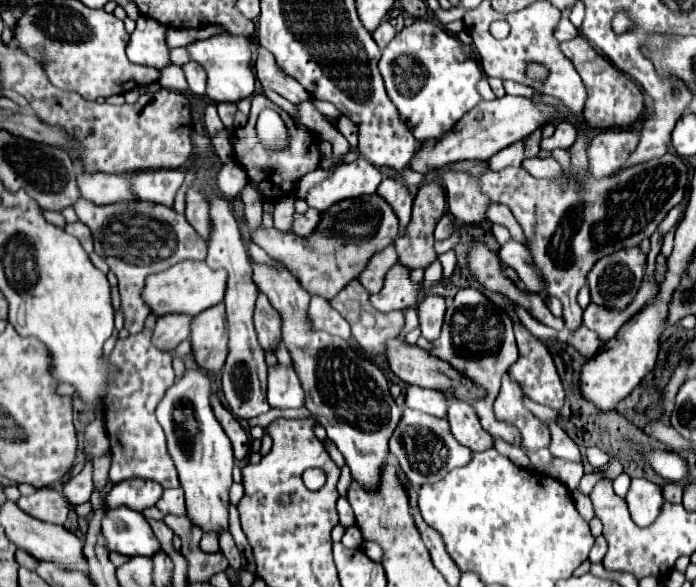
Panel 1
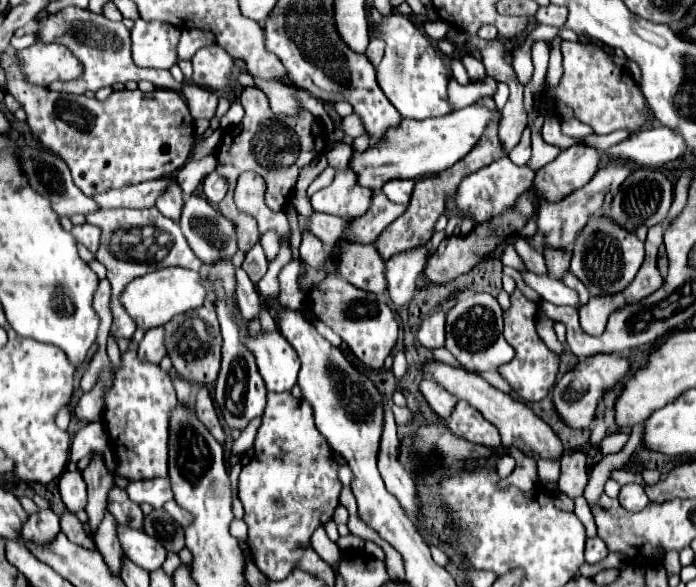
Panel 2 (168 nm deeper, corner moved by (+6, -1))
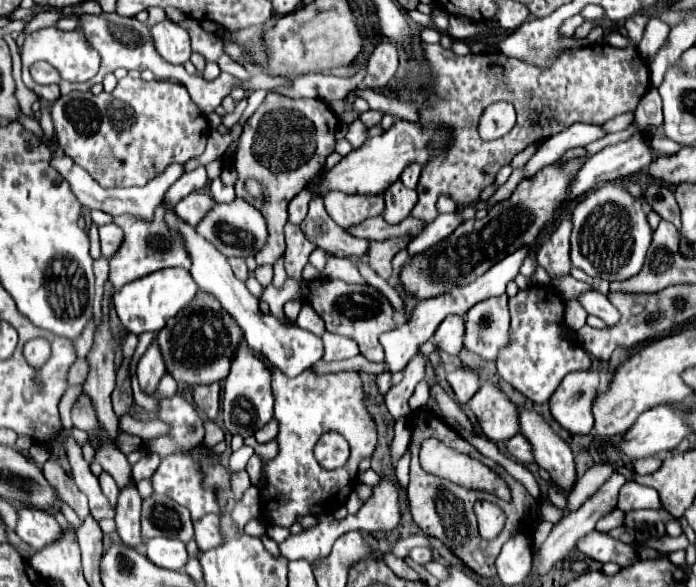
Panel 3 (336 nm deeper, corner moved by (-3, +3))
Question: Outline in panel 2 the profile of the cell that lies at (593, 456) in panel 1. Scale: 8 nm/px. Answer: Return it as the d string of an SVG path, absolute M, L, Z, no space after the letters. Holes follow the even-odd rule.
M605 413L602 414L598 414L596 416L596 425L594 427L594 429L591 431L591 436L590 436L590 440L589 443L591 445L600 445L601 441L603 440L603 438L605 438L607 436L607 428L605 426L604 423L604 416Z

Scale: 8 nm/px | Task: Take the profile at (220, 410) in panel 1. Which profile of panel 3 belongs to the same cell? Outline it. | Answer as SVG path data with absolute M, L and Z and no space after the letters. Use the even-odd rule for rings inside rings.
M206 384L206 386L194 386L194 402L206 414L210 420L216 420L220 412L220 384Z

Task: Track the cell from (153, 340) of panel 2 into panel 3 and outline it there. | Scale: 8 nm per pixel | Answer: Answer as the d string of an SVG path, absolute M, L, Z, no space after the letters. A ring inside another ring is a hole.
M152 340L152 344L144 352L144 356L138 360L138 382L140 382L140 388L146 394L154 392L158 388L158 382L164 376L164 372L166 372L166 364L164 364L162 350L158 346L158 340Z

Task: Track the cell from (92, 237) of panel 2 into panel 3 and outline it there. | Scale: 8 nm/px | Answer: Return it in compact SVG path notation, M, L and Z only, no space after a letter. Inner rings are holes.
M106 224L106 226L100 226L98 232L100 232L102 254L110 258L118 250L118 244L122 242L122 230L116 224Z

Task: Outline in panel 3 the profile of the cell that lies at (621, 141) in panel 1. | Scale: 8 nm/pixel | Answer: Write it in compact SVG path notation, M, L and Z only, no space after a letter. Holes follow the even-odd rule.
M582 158L570 160L566 164L556 162L542 168L532 178L522 180L514 194L508 200L494 204L482 220L472 218L462 222L446 240L442 240L442 244L436 244L434 248L430 248L430 252L416 256L416 260L408 260L400 276L404 288L418 300L450 292L454 286L464 286L482 276L488 268L492 268L514 250L536 242L542 226L546 226L554 218L562 200L566 200L570 184L584 162L586 160Z

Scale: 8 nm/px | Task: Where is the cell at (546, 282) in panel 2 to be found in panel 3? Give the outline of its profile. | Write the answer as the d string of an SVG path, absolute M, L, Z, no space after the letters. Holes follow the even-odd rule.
M586 290L578 296L578 302L588 314L594 314L606 322L606 326L614 326L618 322L618 310L610 304L608 296L598 294L596 290Z

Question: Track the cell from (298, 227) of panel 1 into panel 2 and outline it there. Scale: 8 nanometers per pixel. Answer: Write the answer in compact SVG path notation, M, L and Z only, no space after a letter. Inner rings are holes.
M315 212L309 220L309 226L313 236L317 236L325 246L331 246L331 244L337 244L337 240L341 238L341 232L345 230L345 222L347 220L343 218Z

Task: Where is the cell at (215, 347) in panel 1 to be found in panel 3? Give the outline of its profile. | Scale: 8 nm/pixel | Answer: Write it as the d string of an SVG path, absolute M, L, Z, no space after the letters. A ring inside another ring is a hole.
M200 292L194 304L188 304L178 316L170 318L158 332L158 344L162 348L168 372L184 384L212 384L222 382L228 376L230 360L244 340L242 328L230 318L222 304L208 292Z

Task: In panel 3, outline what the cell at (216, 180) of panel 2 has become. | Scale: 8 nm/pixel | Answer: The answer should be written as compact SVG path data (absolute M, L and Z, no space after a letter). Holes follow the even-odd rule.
M220 178L210 182L210 194L216 202L232 202L236 198L234 194L234 186L226 186Z

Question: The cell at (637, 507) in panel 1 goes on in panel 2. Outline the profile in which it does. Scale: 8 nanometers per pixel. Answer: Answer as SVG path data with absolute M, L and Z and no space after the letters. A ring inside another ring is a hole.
M627 484L621 488L619 492L619 504L625 508L625 510L631 510L631 512L637 512L637 510L643 510L647 504L649 504L649 498L645 494L645 490L637 484Z

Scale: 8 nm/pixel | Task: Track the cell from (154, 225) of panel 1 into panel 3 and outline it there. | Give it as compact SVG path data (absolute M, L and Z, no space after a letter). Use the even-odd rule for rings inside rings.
M160 204L156 210L154 210L154 218L152 220L142 220L142 218L136 218L132 214L120 214L120 216L114 216L114 224L118 224L122 230L124 230L124 240L120 244L120 248L116 250L114 256L108 258L110 262L110 284L112 284L112 292L110 292L110 332L112 336L118 340L116 342L116 348L114 348L114 366L116 370L120 370L122 366L122 344L126 342L128 334L126 332L126 326L118 320L116 316L116 308L114 308L114 294L128 282L132 280L138 280L142 276L148 276L156 270L162 270L162 268L170 268L170 266L180 266L180 268L190 268L190 254L188 254L188 248L186 248L186 242L182 238L182 234L174 232L164 216L166 216L166 206Z

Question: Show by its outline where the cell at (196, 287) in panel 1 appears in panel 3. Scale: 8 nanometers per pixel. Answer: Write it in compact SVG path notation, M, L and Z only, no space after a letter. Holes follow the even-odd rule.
M164 268L162 272L152 272L150 276L142 280L134 280L126 284L118 296L114 296L114 306L118 312L120 322L132 332L132 334L142 334L142 332L152 332L158 334L166 320L176 316L182 308L186 308L198 294L198 286L192 280L190 272L184 268Z

